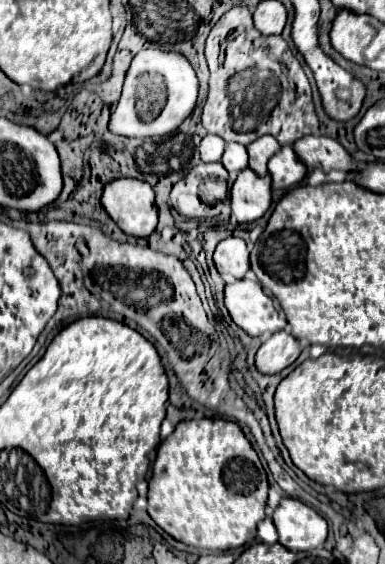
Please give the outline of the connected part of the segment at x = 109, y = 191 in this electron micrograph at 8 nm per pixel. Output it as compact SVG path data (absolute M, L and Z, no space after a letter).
M113 179L103 191L103 207L127 235L149 237L157 227L155 193L145 181Z

